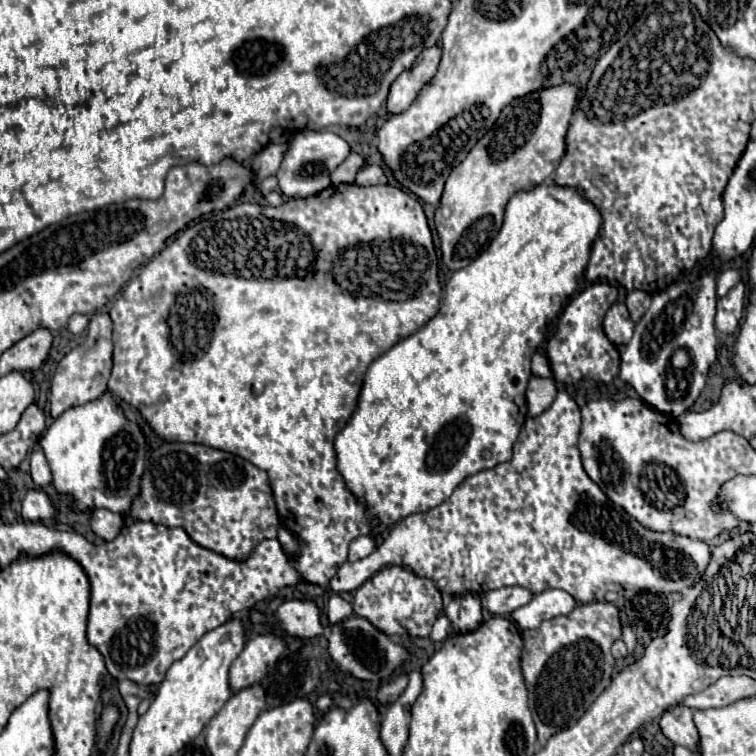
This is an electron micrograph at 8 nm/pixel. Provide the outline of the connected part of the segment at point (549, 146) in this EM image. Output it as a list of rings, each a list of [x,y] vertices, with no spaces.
[[[564,83],[512,101],[496,125],[472,147],[468,157],[452,169],[436,209],[442,263],[450,271],[468,267],[498,235],[506,203],[520,191],[542,185],[556,171],[564,155],[564,137],[576,107],[578,87]]]

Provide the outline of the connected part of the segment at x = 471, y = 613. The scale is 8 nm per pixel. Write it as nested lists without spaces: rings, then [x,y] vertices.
[[[454,597],[446,607],[446,617],[452,623],[454,633],[470,633],[484,621],[480,597]]]

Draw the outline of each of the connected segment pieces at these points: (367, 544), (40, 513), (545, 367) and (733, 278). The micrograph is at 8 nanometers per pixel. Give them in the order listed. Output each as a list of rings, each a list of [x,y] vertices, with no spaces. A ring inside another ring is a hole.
[[[360,535],[360,537],[356,537],[356,539],[350,543],[350,555],[348,555],[348,561],[360,561],[360,559],[368,557],[374,549],[376,549],[374,539],[368,537],[368,535]]]
[[[34,489],[22,501],[22,517],[26,521],[44,521],[52,515],[52,501],[46,493]]]
[[[534,353],[531,360],[531,371],[534,375],[542,378],[551,378],[552,372],[546,356]]]
[[[734,269],[722,271],[722,273],[718,275],[718,281],[716,281],[716,293],[718,293],[718,297],[724,297],[738,281],[740,281],[738,271],[734,271]]]

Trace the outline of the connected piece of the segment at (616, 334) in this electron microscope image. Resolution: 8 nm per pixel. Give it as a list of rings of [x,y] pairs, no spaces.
[[[616,301],[604,315],[602,319],[602,329],[606,333],[606,337],[610,339],[610,343],[620,345],[620,343],[628,343],[632,339],[632,331],[634,331],[634,321],[628,315],[628,309],[624,303]]]

